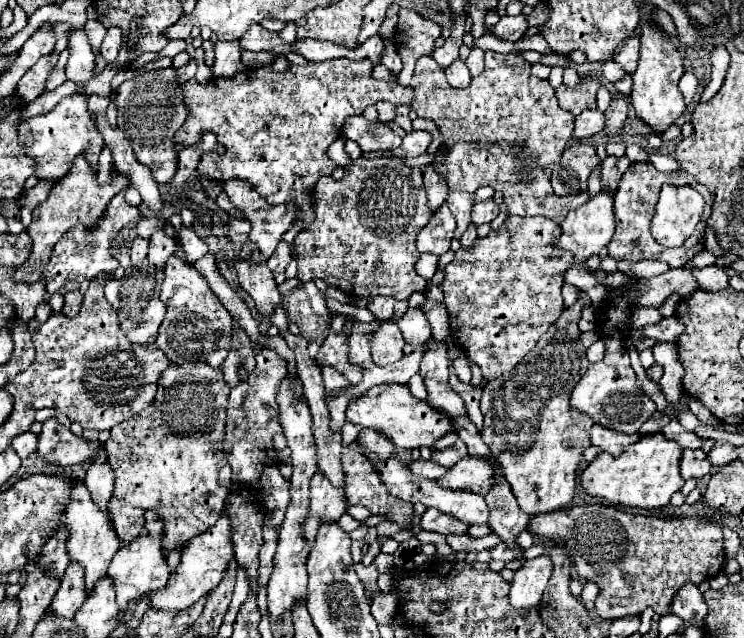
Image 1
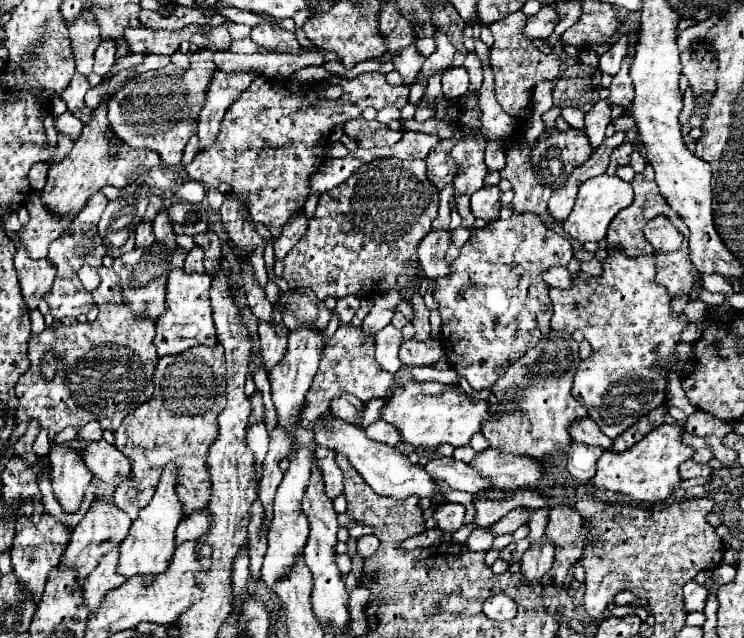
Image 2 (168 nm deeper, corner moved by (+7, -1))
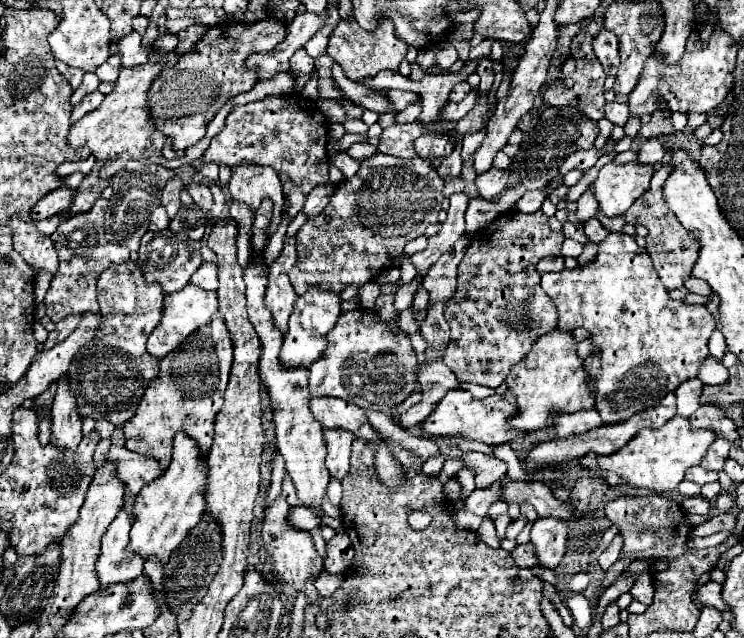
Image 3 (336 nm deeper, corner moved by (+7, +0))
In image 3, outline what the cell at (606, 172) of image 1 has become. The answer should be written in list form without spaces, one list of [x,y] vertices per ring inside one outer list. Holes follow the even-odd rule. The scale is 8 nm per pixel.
[[[652,113],[652,119],[648,125],[642,125],[640,133],[638,133],[638,141],[644,143],[648,139],[654,139],[654,137],[662,137],[662,135],[672,135],[676,133],[674,131],[674,125],[672,125],[672,113]]]

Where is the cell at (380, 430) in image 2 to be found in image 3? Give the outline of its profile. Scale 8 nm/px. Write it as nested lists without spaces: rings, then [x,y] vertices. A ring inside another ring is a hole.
[[[442,359],[420,365],[418,381],[420,381],[424,399],[418,405],[414,405],[410,411],[400,415],[400,425],[404,429],[410,429],[420,421],[424,421],[424,417],[428,417],[432,409],[436,409],[436,401],[440,401],[440,397],[444,397],[448,389],[460,389],[456,375],[444,365]]]

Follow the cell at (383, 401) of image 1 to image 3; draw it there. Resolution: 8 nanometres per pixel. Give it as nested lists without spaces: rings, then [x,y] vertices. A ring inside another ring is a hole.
[[[464,389],[448,391],[448,395],[440,401],[436,411],[430,413],[430,417],[422,423],[424,435],[462,435],[472,441],[480,441],[486,445],[502,445],[502,443],[512,443],[516,433],[508,429],[508,417],[516,413],[516,397],[512,393],[494,393],[486,399],[476,399]]]

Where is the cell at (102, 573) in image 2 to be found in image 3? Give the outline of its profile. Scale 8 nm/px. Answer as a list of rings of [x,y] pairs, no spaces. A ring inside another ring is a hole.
[[[122,509],[102,535],[102,553],[96,563],[102,587],[134,581],[144,571],[144,559],[128,551],[128,533],[132,529],[132,521],[132,513]]]

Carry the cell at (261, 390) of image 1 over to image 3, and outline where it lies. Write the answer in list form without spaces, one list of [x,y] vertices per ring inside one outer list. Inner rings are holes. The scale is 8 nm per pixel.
[[[290,237],[284,241],[282,253],[270,267],[268,289],[266,289],[266,307],[272,309],[274,323],[282,333],[286,333],[288,329],[288,317],[298,297],[288,279],[288,271],[294,265],[296,265],[296,237]]]

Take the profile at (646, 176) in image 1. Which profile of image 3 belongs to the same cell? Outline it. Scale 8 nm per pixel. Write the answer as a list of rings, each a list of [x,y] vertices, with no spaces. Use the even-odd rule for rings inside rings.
[[[664,163],[652,177],[652,185],[650,189],[644,193],[644,197],[640,197],[638,201],[634,201],[634,205],[628,209],[628,213],[620,215],[620,217],[600,217],[598,221],[604,225],[604,229],[608,231],[622,231],[622,227],[626,223],[642,223],[650,233],[646,237],[648,245],[646,251],[652,257],[652,263],[664,283],[666,289],[678,289],[684,285],[684,281],[690,277],[692,273],[692,265],[696,263],[696,253],[700,251],[700,245],[696,245],[696,241],[692,241],[692,235],[688,233],[688,229],[684,229],[680,225],[680,221],[676,221],[676,215],[668,209],[668,203],[664,203],[662,197],[662,187],[664,187],[664,177],[668,177],[668,173],[672,173],[672,165]]]

